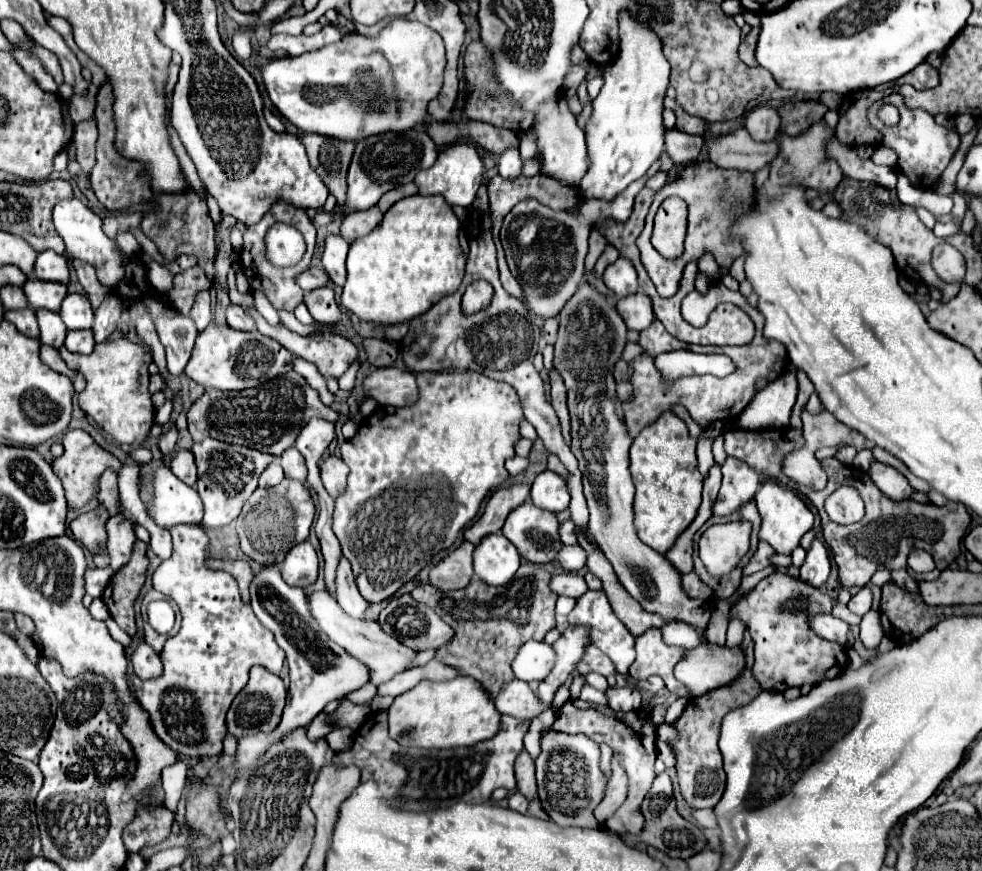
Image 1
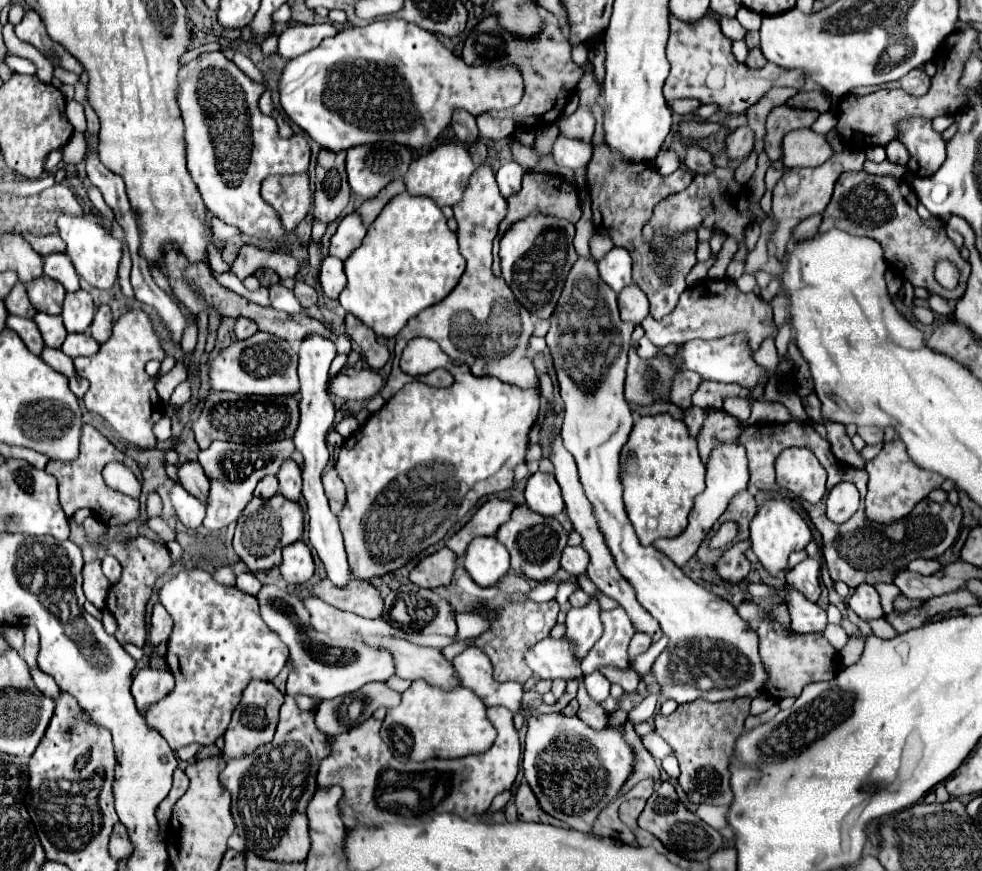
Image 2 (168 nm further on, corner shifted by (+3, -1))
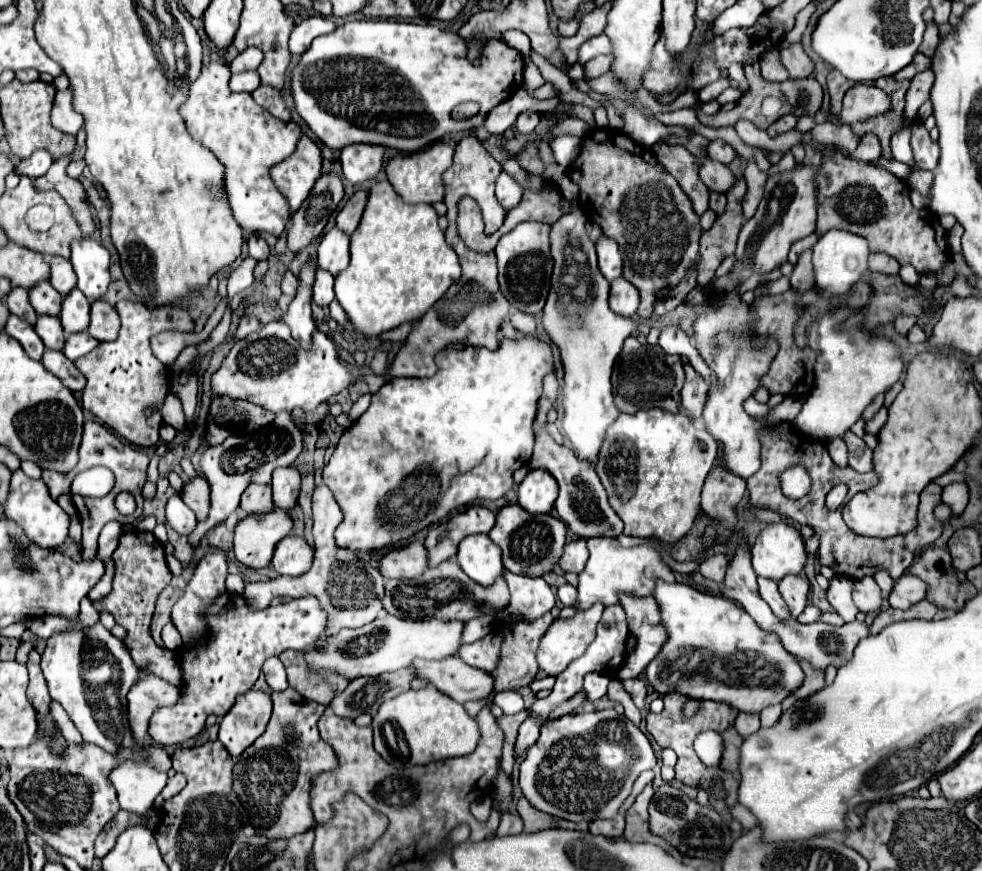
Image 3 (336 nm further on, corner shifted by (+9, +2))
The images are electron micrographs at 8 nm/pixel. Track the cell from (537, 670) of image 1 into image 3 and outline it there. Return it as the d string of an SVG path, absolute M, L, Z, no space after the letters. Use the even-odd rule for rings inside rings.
M594 604L582 614L582 618L554 620L548 632L542 636L536 652L540 670L544 670L546 674L558 674L566 670L572 660L582 656L582 652L594 640L596 624L600 622L602 612L604 606Z

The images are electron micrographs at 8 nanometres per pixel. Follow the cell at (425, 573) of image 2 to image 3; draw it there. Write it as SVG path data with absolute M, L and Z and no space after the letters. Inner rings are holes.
M412 542L406 548L388 552L380 562L384 578L418 578L428 568L428 552L422 542Z

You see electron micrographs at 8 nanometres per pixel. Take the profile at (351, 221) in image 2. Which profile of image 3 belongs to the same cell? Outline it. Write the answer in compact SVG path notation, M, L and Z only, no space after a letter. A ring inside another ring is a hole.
M340 228L328 230L318 244L318 266L326 268L332 276L342 272L350 262L350 234Z

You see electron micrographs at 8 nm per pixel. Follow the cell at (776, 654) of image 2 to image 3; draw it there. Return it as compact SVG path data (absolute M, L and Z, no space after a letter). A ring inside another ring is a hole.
M796 658L796 660L802 666L806 678L804 678L802 686L798 690L794 690L794 696L796 698L806 698L806 696L818 692L820 688L824 688L824 672L818 670L818 668L814 668L808 660L802 660L802 658Z

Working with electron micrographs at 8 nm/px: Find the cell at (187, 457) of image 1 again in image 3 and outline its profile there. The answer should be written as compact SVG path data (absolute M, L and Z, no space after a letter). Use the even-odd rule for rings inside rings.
M198 474L196 478L190 478L186 484L184 484L184 490L182 490L182 500L194 510L196 518L198 520L204 520L206 518L206 512L208 512L208 506L210 506L210 500L208 500L208 480Z

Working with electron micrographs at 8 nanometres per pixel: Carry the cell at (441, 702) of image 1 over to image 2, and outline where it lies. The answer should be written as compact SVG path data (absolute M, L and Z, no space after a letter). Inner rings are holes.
M418 679L414 681L404 693L402 693L402 703L388 709L386 719L382 723L380 735L384 743L392 749L392 755L400 761L424 761L424 759L452 759L452 757L466 757L466 755L476 755L488 751L488 747L496 739L496 729L486 717L486 705L466 687L458 687L454 691L442 691L438 687L428 685L426 681Z

